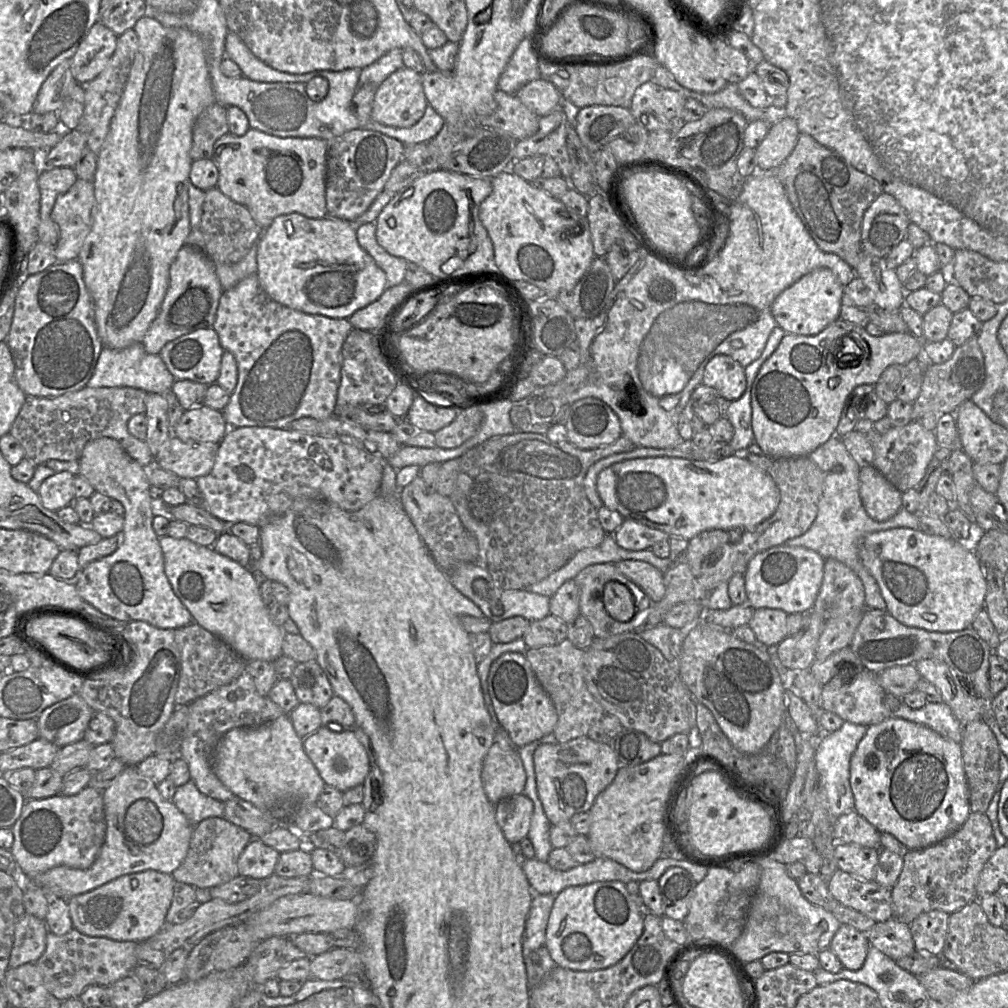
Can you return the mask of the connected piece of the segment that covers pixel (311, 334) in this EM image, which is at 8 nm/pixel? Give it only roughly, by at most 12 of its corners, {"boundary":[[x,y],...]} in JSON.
{"boundary":[[257,274],[212,327],[238,367],[230,428],[334,414],[348,319],[279,304]]}

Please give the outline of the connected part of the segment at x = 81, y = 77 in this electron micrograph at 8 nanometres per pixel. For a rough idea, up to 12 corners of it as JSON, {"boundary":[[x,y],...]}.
{"boundary":[[99,20],[71,57],[86,85],[106,67],[118,36]]}

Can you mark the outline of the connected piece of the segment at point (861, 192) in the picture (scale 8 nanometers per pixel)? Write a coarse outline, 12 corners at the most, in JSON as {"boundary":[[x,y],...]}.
{"boundary":[[799,134],[768,171],[818,247],[855,269],[880,184]]}

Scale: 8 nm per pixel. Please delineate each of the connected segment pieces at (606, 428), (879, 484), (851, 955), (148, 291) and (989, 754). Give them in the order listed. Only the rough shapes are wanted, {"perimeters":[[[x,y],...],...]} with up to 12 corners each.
{"perimeters":[[[593,397],[572,405],[568,442],[583,450],[623,435],[616,413]],[[874,466],[860,469],[862,504],[873,520],[902,508],[902,492]],[[841,924],[829,949],[843,968],[865,963],[866,933]],[[147,13],[78,260],[104,346],[141,342],[191,231],[201,38]],[[985,719],[963,726],[970,811],[985,813],[1001,750]]]}

